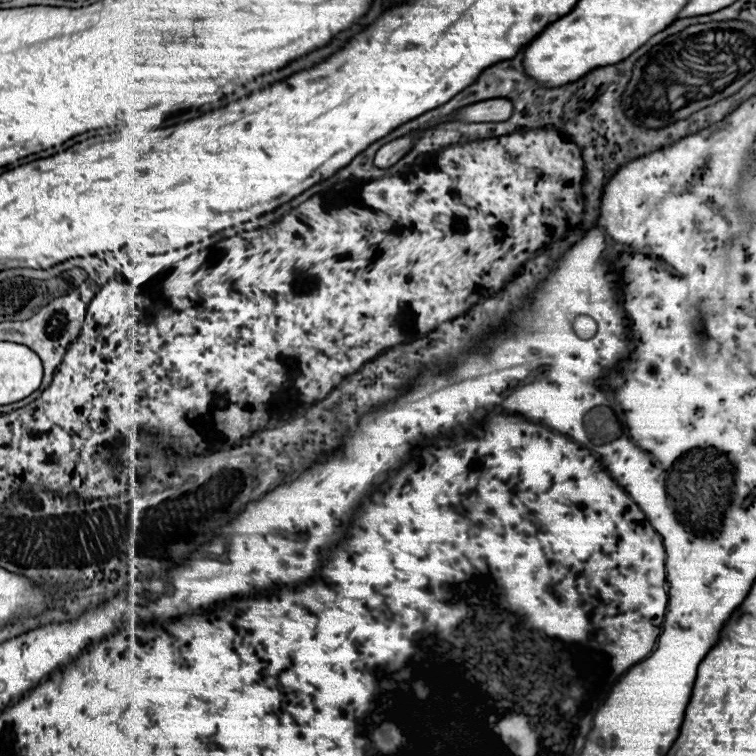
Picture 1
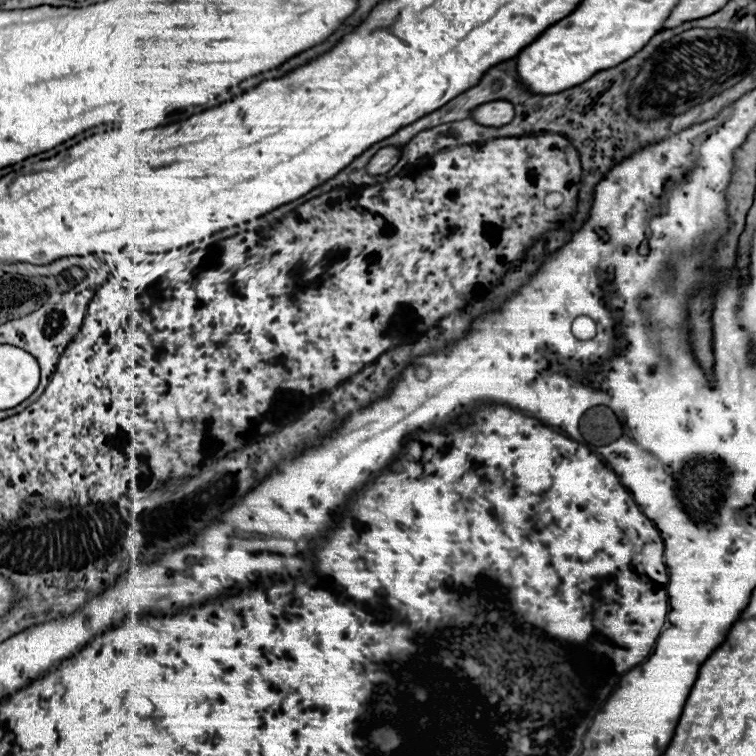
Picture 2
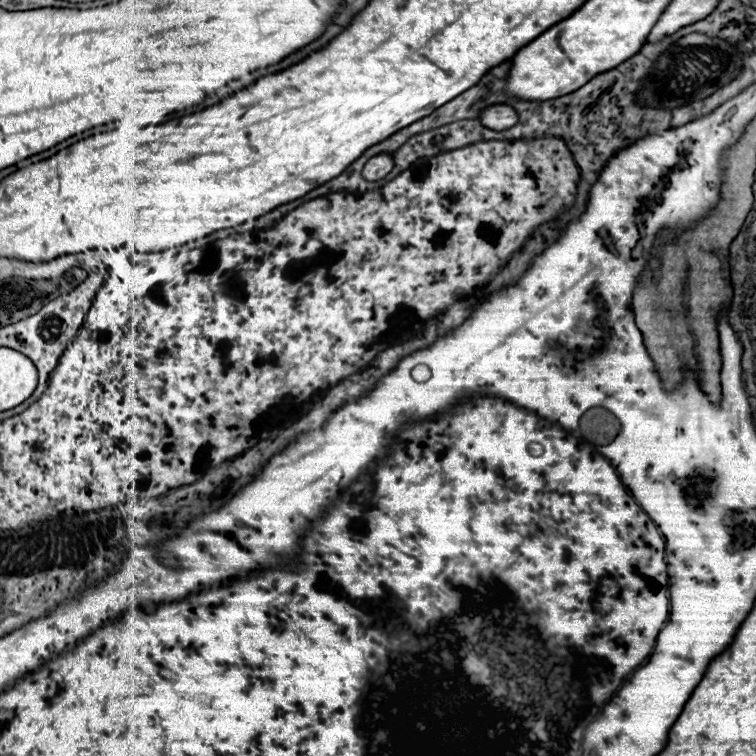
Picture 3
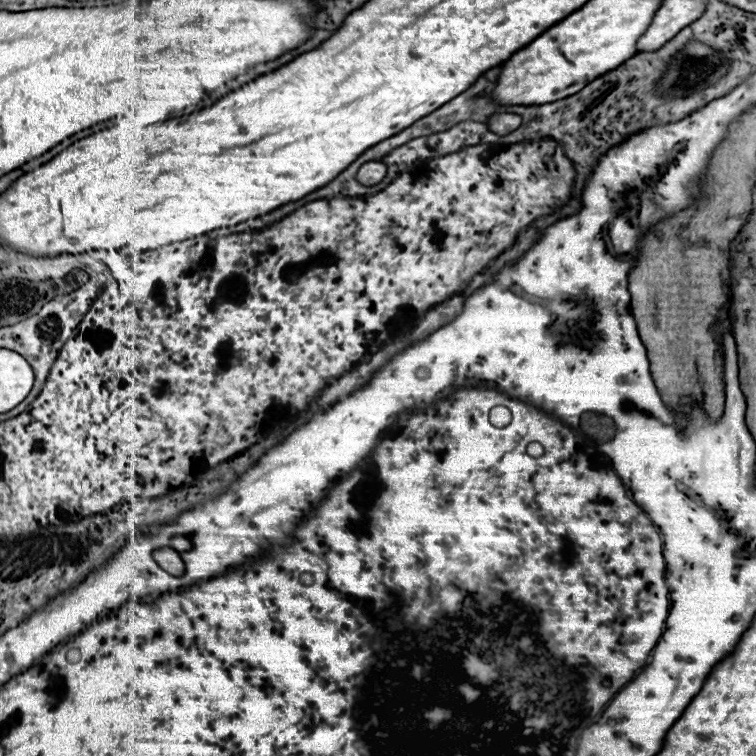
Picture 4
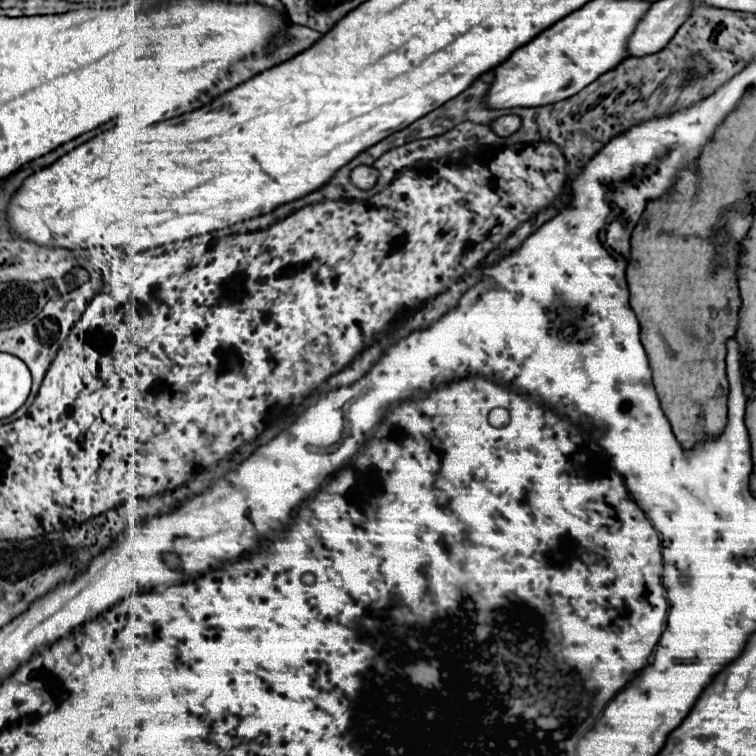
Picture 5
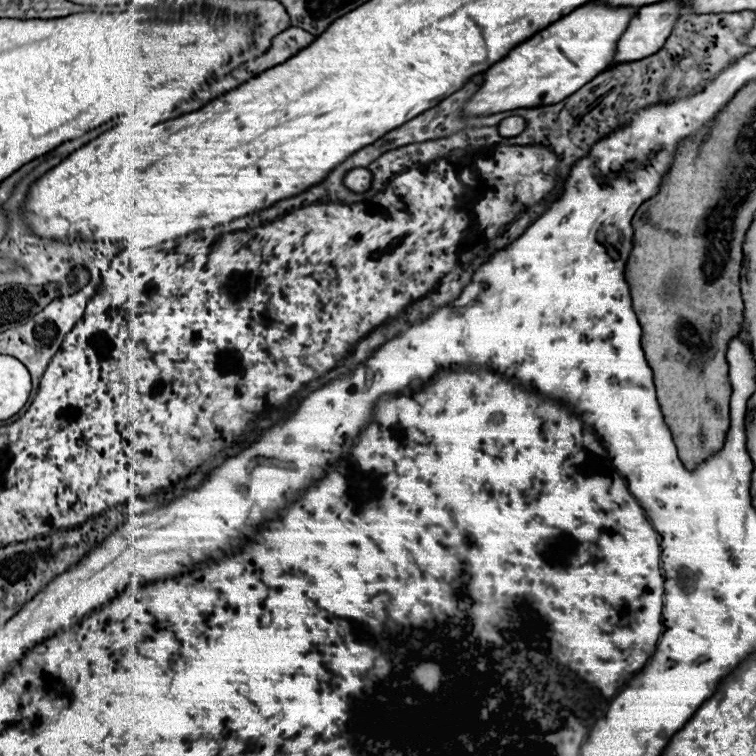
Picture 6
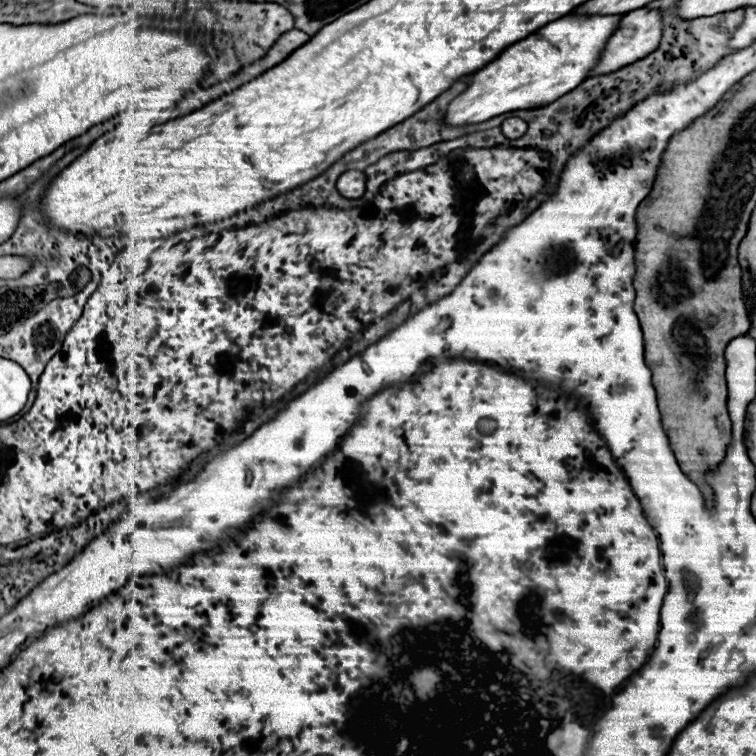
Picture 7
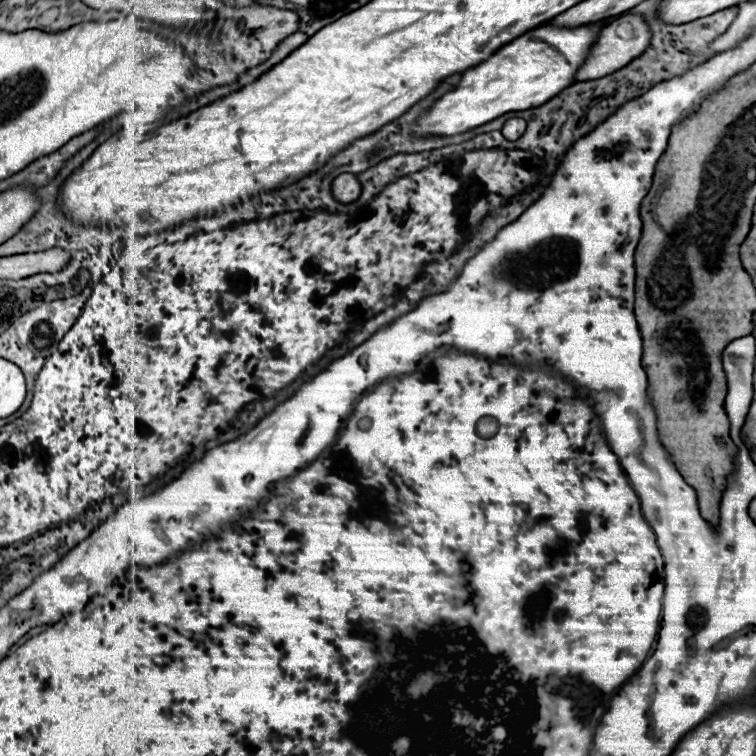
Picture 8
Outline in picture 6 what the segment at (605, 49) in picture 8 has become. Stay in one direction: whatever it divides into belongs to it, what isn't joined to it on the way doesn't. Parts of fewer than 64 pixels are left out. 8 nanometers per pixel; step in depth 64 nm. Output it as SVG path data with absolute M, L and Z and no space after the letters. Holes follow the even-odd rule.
M656 2L638 8L616 44L614 62L610 62L610 68L624 62L634 62L638 58L648 58L658 52L670 36L678 10L678 2Z

